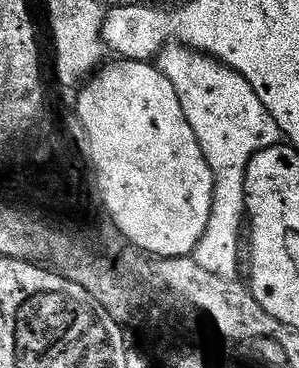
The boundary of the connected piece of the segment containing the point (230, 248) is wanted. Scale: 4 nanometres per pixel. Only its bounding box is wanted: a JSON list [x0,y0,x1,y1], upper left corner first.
[155,44,282,278]

